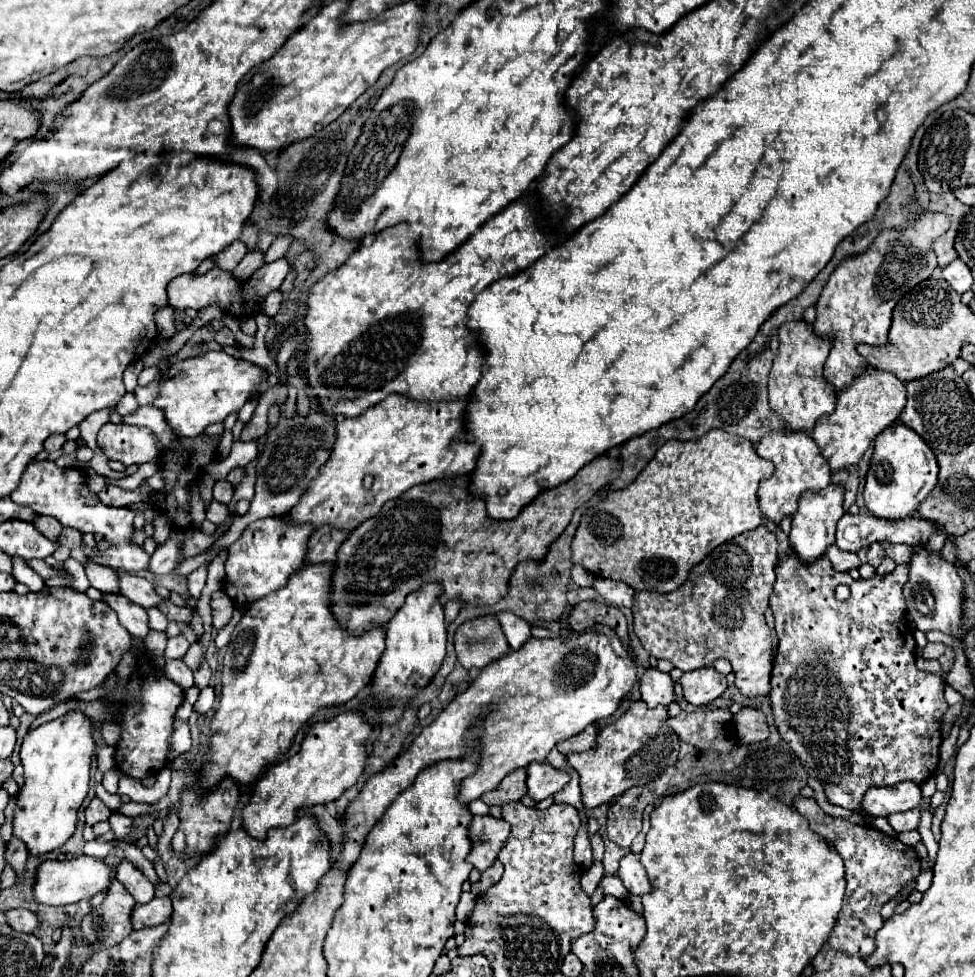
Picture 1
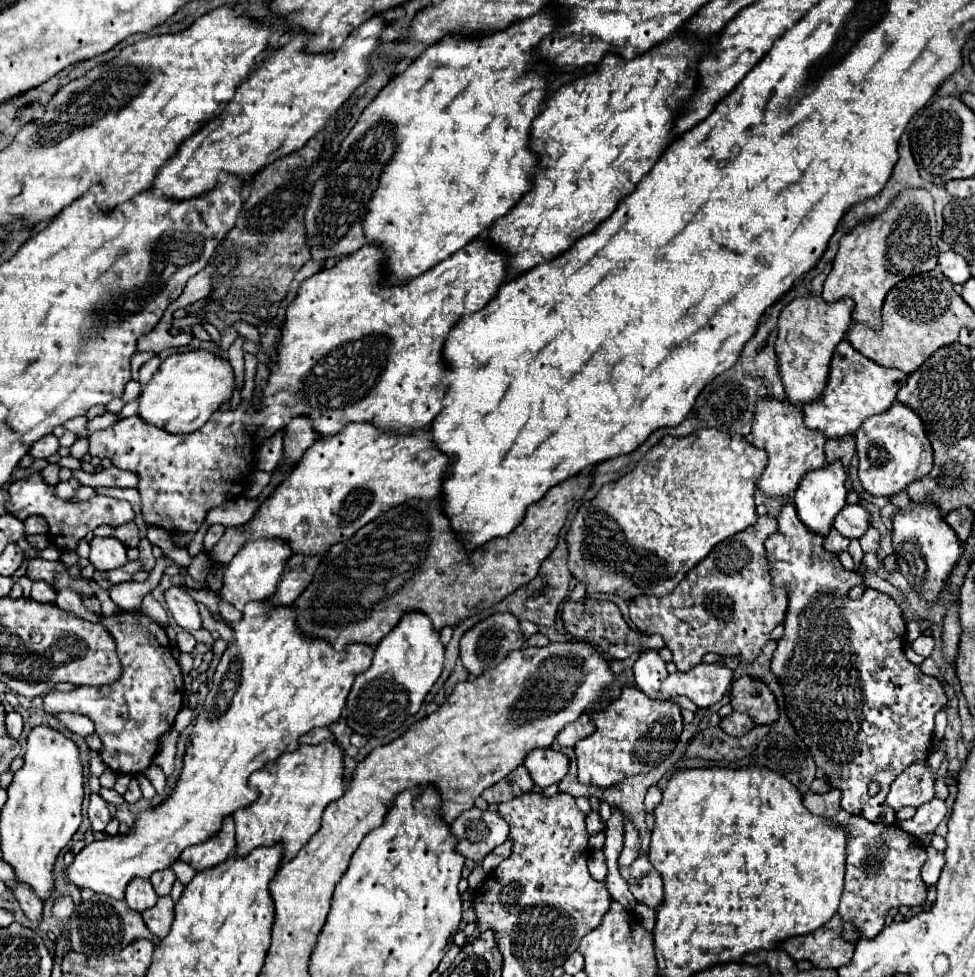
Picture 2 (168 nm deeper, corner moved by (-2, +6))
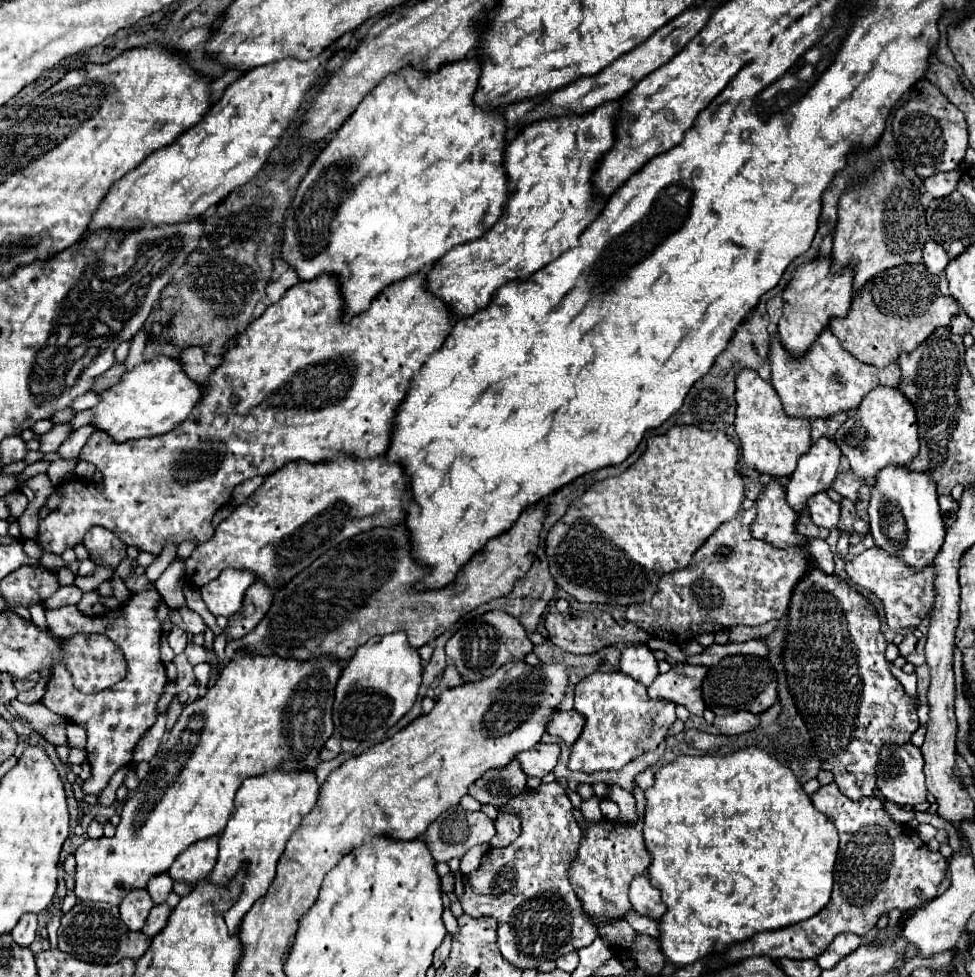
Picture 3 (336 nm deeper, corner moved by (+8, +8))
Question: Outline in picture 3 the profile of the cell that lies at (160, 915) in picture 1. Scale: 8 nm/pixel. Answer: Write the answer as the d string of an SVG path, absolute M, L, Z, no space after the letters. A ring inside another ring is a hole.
M161 903L161 905L155 905L149 913L149 921L145 923L145 929L143 933L147 937L155 937L157 933L161 933L161 929L167 925L167 919L171 915L171 907L167 903Z

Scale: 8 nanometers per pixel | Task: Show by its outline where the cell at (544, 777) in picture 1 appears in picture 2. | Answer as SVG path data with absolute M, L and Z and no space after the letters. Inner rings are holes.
M553 749L531 751L523 765L529 769L533 783L541 789L557 785L569 771L569 759Z

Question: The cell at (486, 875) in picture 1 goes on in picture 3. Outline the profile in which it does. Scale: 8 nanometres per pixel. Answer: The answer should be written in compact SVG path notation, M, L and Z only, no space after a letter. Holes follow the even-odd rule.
M499 813L495 819L497 835L491 839L491 847L503 847L515 841L521 833L521 819L515 813Z

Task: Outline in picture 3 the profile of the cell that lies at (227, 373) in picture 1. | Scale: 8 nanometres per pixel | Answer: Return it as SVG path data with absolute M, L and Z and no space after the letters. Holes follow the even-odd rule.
M155 357L153 361L141 363L131 371L121 375L121 381L99 393L101 401L91 407L93 419L91 425L97 431L107 433L113 441L123 443L129 439L155 437L163 435L173 425L185 421L197 401L201 399L201 389L195 381L191 381L181 363L171 357Z

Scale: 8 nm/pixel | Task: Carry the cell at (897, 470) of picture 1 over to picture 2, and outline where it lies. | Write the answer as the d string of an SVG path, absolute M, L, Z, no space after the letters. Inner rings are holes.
M893 403L893 407L881 415L875 415L863 423L857 441L859 455L859 479L867 493L875 497L893 497L897 493L907 491L907 487L923 479L933 469L933 449L925 435L921 419L901 403Z

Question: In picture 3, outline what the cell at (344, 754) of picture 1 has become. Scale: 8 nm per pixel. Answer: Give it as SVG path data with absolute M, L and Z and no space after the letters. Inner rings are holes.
M281 769L265 773L261 777L245 779L235 797L235 811L229 817L227 827L219 837L219 857L211 873L213 885L229 885L239 869L245 865L245 881L239 899L223 913L229 933L237 933L245 913L251 905L263 897L273 883L277 861L285 849L285 841L297 831L305 813L313 811L319 797L319 783L315 773L283 773Z

